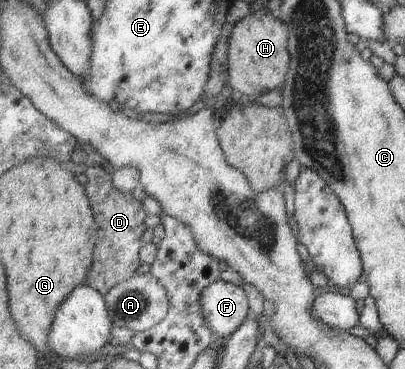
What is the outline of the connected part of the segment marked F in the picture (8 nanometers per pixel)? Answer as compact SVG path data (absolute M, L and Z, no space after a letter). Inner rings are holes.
M223 280L206 287L199 303L205 315L205 325L214 333L215 339L233 335L251 315L249 299L243 288Z

